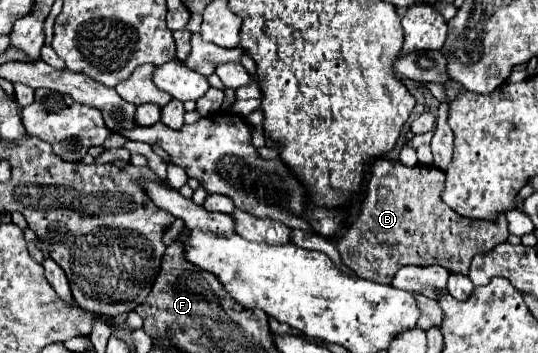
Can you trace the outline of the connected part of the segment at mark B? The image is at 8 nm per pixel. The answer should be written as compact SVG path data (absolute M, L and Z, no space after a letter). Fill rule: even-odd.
M379 158L371 166L371 178L367 182L365 200L361 204L359 216L353 222L351 230L347 230L337 240L337 250L341 254L341 260L347 268L351 268L361 278L391 284L393 276L403 266L443 266L449 274L467 274L471 258L475 254L483 254L493 250L497 244L507 242L509 230L507 230L507 218L499 216L495 222L475 222L469 218L463 218L455 214L445 202L441 202L439 192L443 190L445 174L437 166L425 166L417 164L413 168L403 166L401 162L391 162L385 158Z

